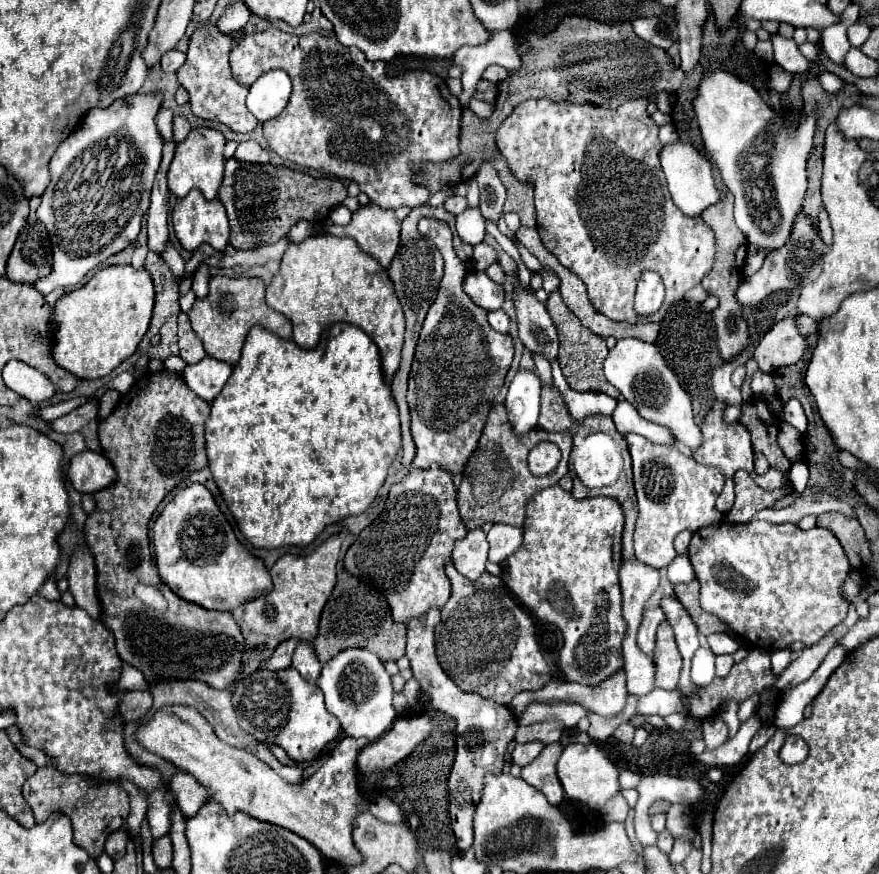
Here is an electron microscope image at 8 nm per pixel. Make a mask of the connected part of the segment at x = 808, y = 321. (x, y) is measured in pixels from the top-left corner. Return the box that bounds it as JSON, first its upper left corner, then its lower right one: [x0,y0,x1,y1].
[795,315,817,349]

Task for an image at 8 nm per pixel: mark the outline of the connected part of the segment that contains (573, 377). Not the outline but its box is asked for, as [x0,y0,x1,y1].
[547,291,619,397]

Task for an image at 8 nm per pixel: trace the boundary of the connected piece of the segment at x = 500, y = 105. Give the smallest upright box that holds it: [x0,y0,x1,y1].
[414,17,683,227]

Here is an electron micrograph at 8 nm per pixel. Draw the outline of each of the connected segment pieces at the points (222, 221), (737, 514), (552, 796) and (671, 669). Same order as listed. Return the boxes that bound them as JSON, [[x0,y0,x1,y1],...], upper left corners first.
[[171,189,229,251],[723,470,792,523],[521,741,565,805],[655,621,681,691]]

